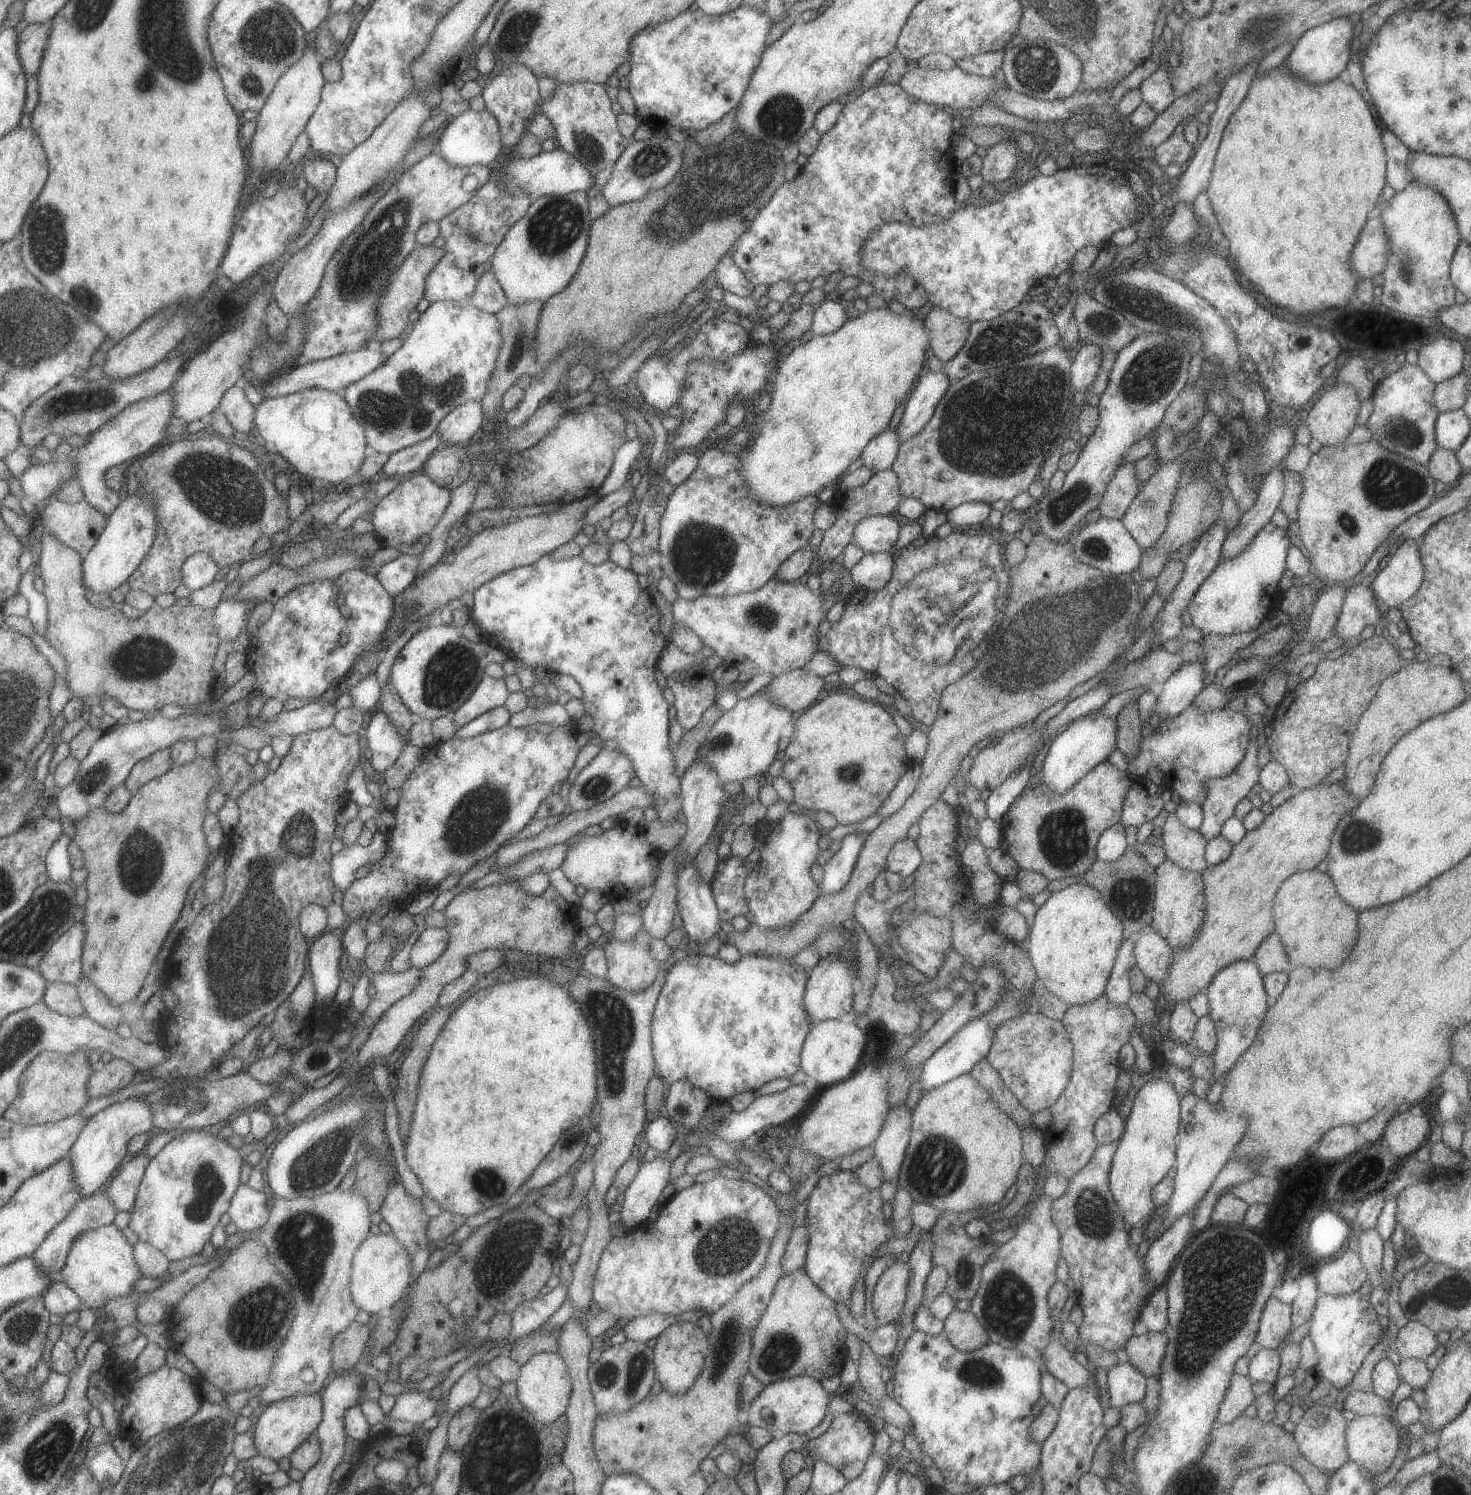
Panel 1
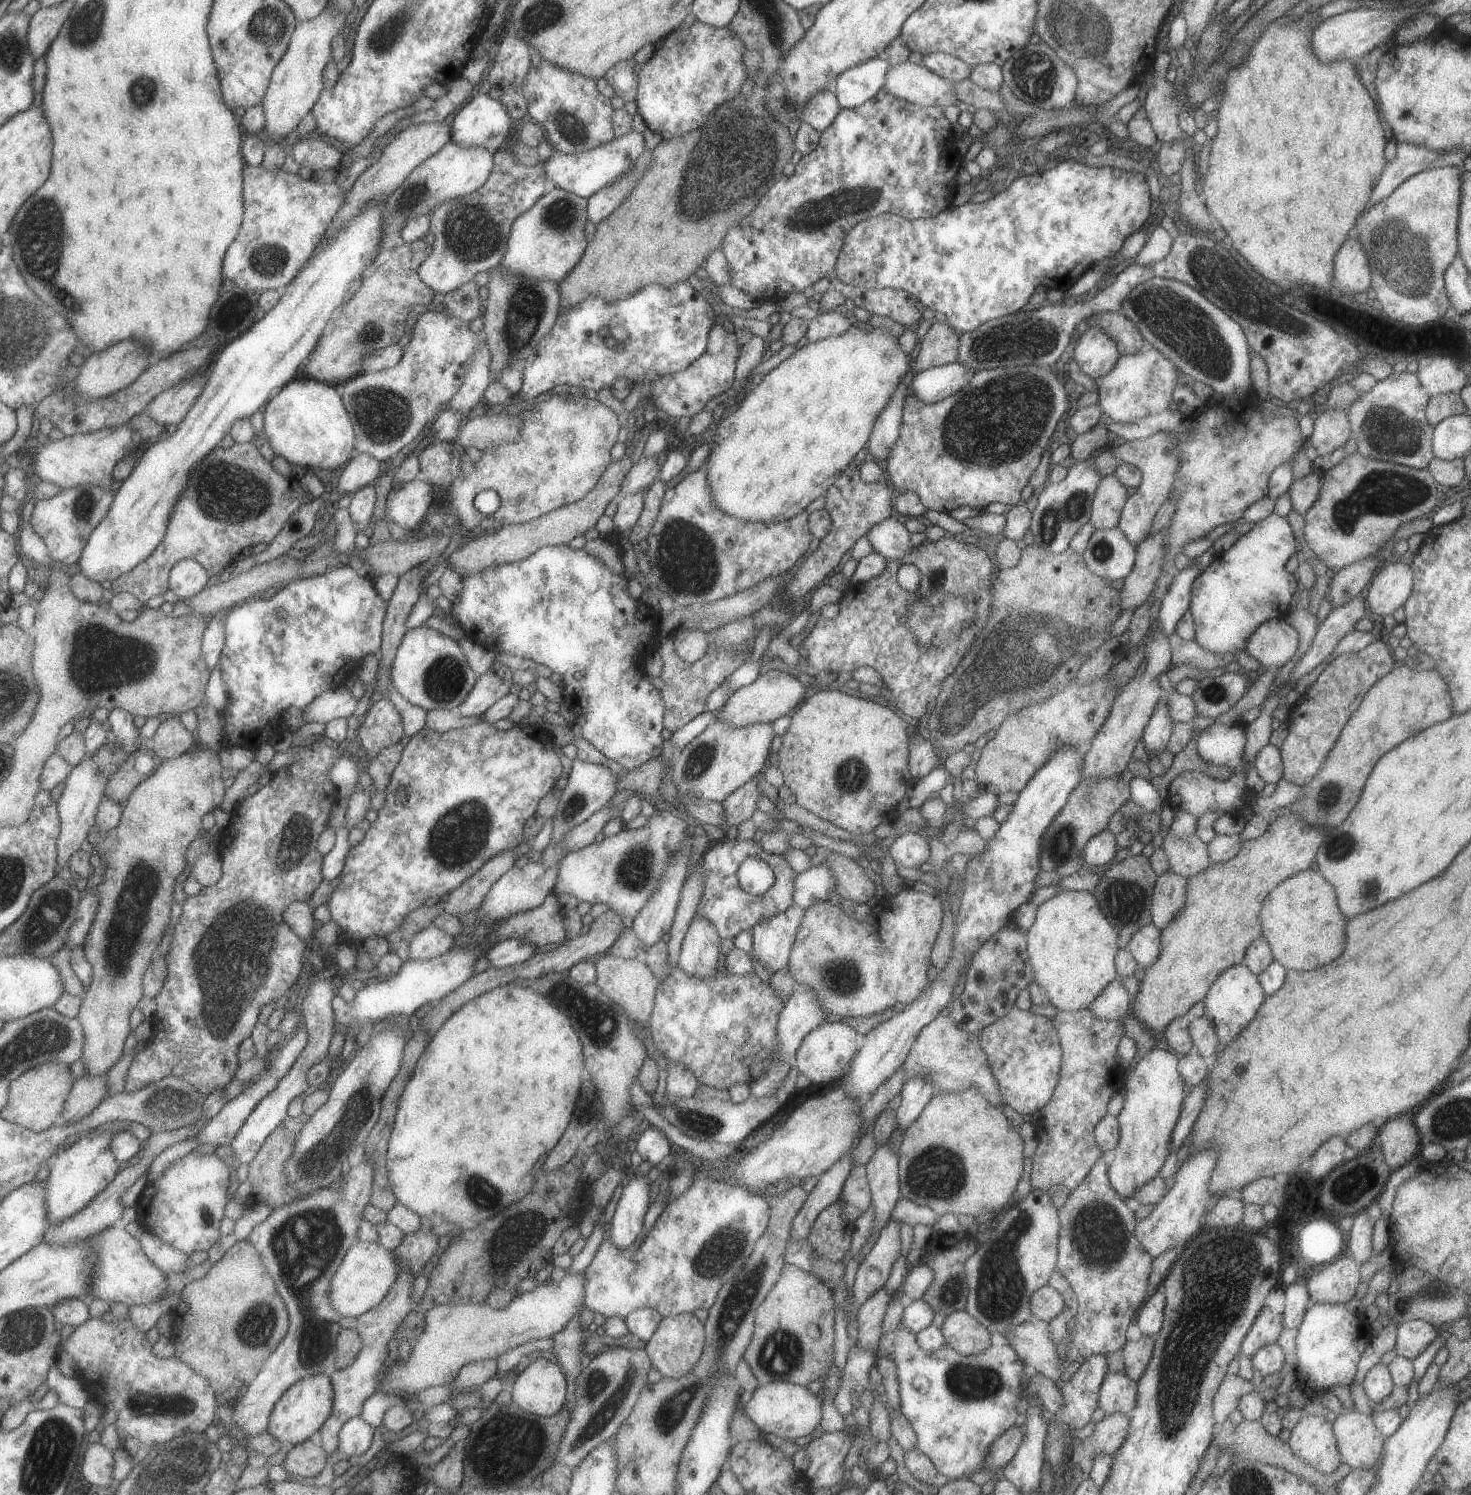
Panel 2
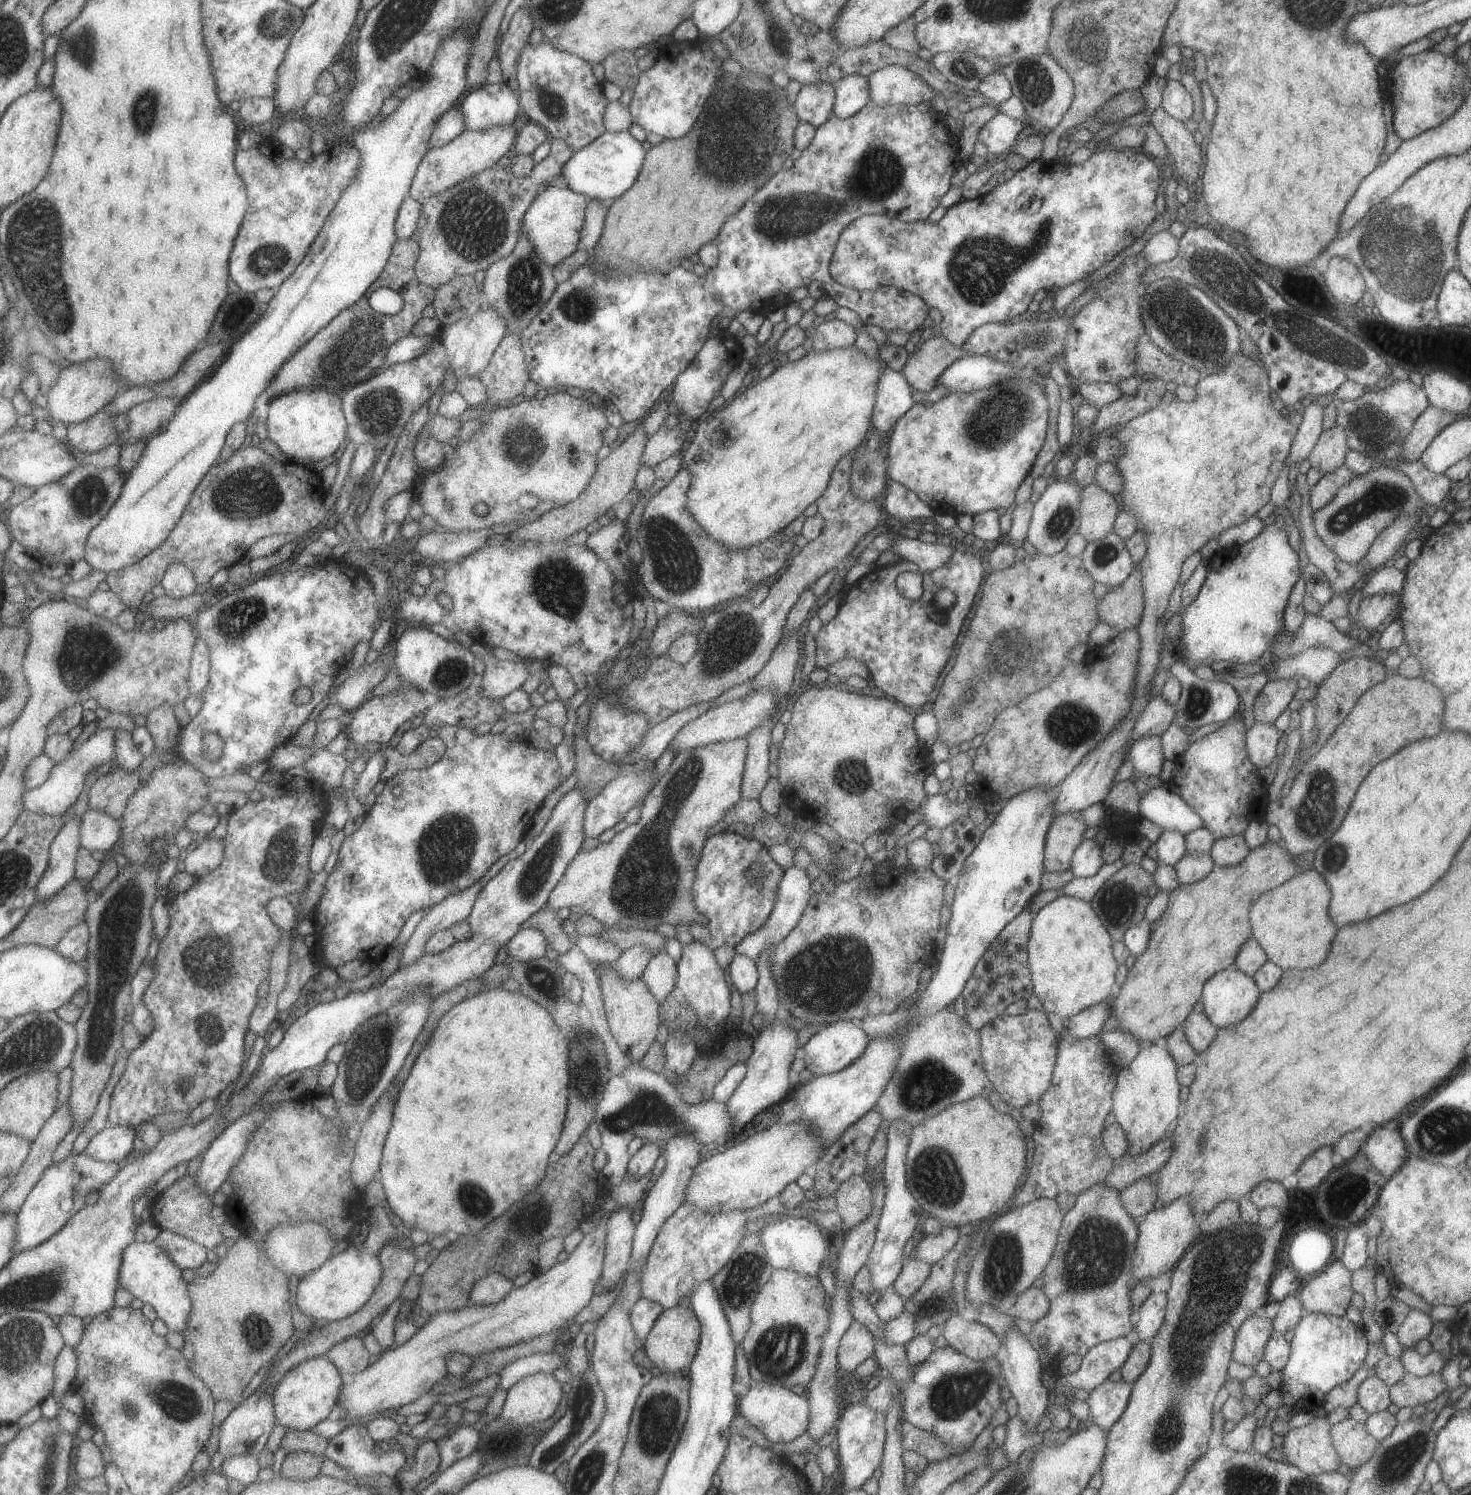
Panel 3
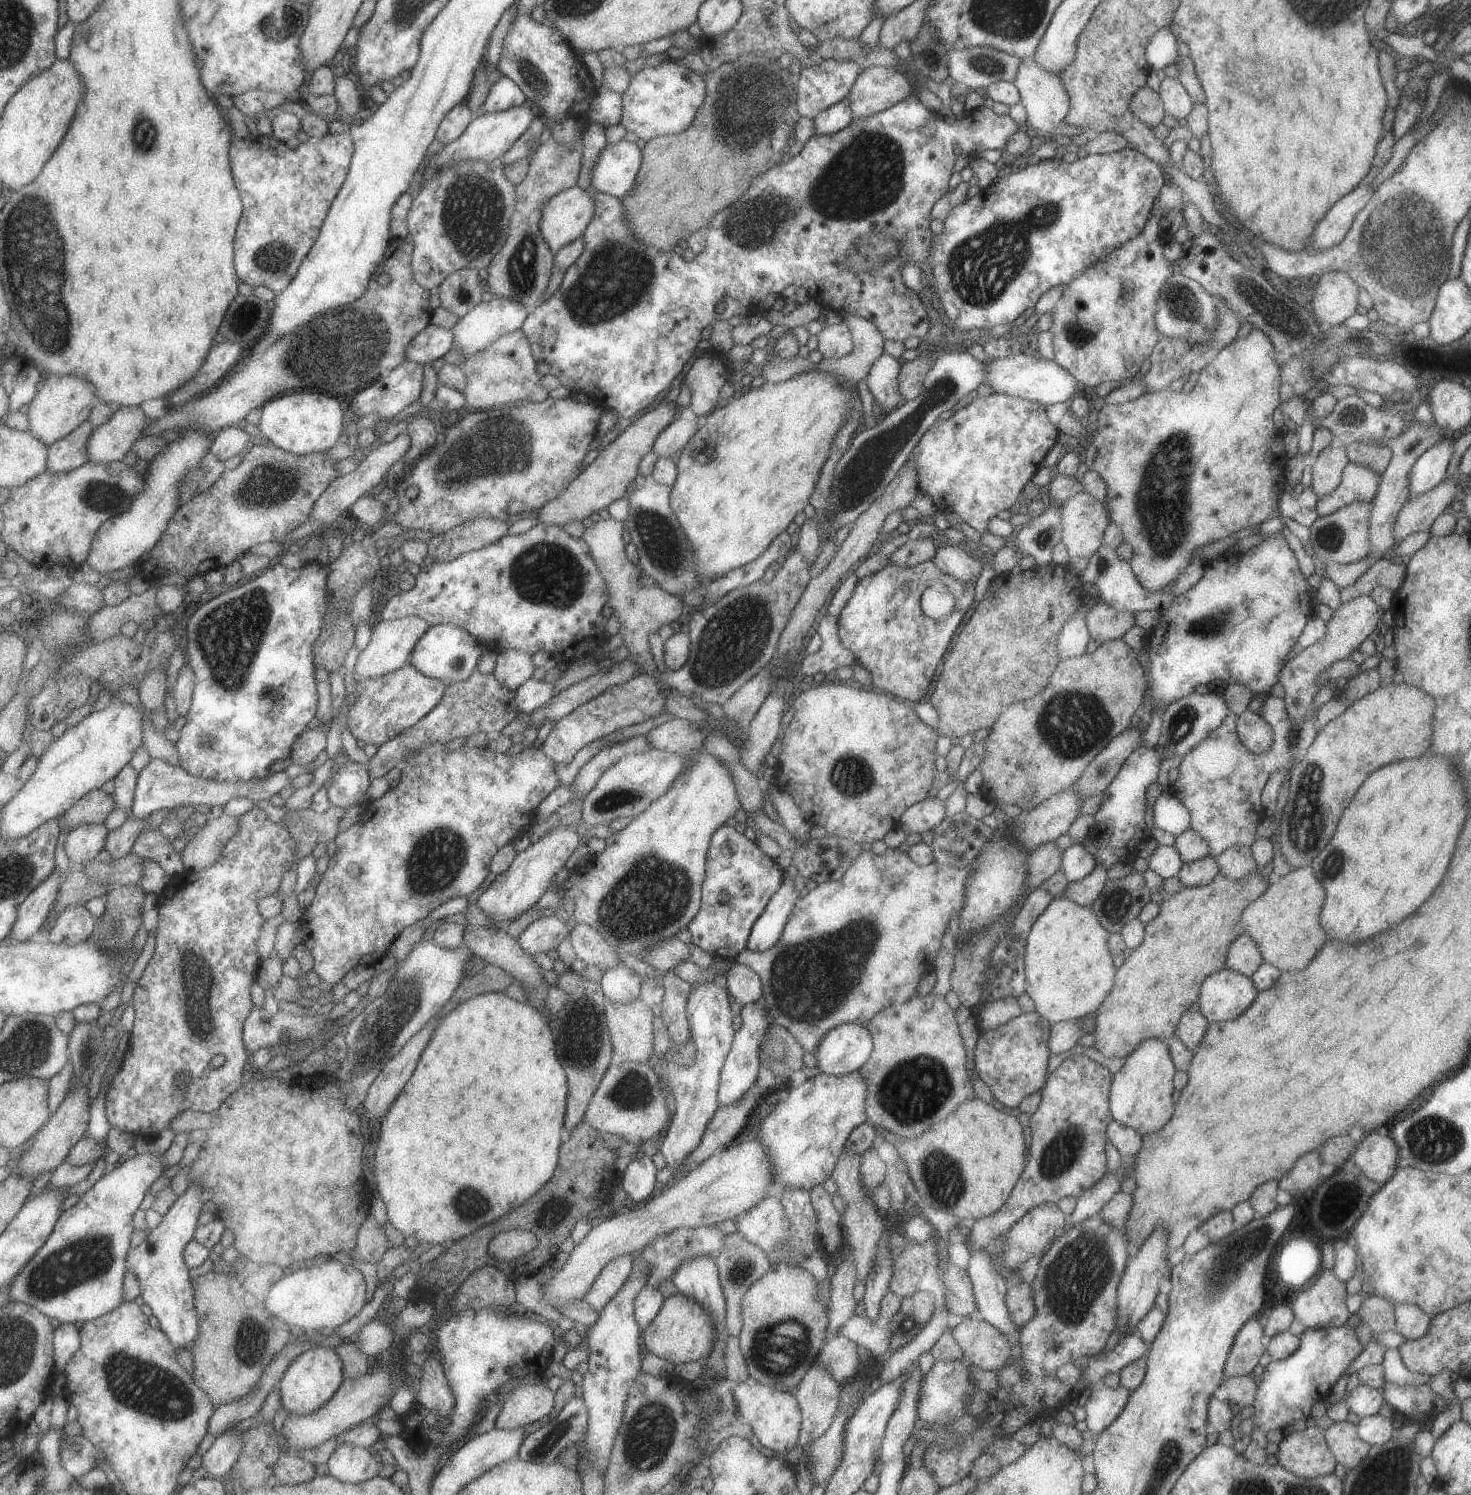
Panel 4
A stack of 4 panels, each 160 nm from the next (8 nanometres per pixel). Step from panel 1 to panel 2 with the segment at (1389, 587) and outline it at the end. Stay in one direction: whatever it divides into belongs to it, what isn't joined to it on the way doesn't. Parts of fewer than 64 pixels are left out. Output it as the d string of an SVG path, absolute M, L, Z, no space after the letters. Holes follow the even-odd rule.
M1399 560L1385 563L1373 576L1365 591L1368 611L1372 618L1383 618L1405 606L1415 578L1411 566Z

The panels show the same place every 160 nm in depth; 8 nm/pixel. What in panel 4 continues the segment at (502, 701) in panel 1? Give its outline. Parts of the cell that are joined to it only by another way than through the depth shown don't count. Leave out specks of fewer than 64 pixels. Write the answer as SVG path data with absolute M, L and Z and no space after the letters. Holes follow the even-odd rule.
M514 648L500 653L494 673L504 686L519 690L533 678L534 672L536 672L534 656L524 650Z

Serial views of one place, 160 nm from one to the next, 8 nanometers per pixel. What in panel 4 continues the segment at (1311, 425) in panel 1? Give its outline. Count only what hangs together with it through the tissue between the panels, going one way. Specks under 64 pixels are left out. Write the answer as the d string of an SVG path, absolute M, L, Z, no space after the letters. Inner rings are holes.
M1336 441L1312 459L1311 486L1318 498L1328 496L1332 490L1336 490L1340 486L1344 468L1349 462L1345 446Z

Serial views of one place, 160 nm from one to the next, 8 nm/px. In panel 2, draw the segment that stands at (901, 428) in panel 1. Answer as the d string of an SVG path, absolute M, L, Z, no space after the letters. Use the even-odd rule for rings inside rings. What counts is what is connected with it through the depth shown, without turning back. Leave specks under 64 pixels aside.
M958 361L933 366L914 375L909 392L922 403L937 403L952 396L954 391L968 384L970 374L973 373Z

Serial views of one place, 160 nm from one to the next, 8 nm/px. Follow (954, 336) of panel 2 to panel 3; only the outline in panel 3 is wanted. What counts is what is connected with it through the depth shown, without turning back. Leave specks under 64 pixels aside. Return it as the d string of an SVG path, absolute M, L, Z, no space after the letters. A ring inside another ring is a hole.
M937 331L919 349L910 354L902 372L913 390L930 392L942 372L966 354L962 348L952 344Z

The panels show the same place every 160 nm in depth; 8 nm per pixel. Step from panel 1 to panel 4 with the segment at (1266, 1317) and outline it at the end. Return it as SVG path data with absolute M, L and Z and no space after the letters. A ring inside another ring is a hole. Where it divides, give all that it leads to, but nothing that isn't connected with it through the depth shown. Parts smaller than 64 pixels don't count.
M1252 1318L1236 1334L1224 1366L1224 1378L1250 1375L1264 1354L1266 1336L1262 1324Z

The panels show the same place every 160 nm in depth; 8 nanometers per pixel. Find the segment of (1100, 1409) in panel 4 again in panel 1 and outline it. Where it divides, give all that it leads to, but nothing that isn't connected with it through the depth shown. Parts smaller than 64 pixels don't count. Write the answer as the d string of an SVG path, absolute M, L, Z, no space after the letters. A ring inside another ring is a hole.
M1130 1362L1118 1363L1108 1370L1108 1394L1111 1407L1122 1409L1128 1404L1142 1403L1146 1392L1147 1378Z

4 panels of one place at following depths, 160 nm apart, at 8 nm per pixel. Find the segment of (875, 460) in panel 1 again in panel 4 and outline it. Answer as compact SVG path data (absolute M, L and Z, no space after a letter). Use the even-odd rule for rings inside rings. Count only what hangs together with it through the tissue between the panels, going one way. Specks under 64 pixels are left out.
M882 354L870 368L866 385L874 397L885 411L892 411L894 408L901 406L906 401L897 394L898 376L900 373L900 360Z

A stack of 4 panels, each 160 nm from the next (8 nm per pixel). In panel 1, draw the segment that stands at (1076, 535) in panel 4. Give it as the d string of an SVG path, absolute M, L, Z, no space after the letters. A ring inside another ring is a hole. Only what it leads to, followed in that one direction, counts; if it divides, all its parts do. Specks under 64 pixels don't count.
M1124 463L1116 470L1114 478L1106 486L1106 493L1098 506L1100 516L1121 520L1126 514L1128 506L1132 504L1132 500L1141 490L1142 487L1136 478L1134 463Z

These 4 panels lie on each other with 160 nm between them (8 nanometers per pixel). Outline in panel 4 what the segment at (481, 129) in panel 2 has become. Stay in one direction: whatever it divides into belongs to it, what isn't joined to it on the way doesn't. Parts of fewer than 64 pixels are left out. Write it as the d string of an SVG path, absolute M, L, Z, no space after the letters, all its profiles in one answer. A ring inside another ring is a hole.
M503 76L486 100L484 113L502 112L529 103L527 93L516 80Z

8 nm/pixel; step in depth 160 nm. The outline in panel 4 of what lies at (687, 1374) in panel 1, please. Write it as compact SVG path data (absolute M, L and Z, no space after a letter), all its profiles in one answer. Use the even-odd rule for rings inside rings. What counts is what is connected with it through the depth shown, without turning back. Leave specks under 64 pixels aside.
M678 1291L664 1300L654 1321L641 1330L641 1339L645 1352L651 1352L676 1366L706 1360L710 1356L710 1350L714 1348L716 1330L710 1314L702 1308L702 1304Z

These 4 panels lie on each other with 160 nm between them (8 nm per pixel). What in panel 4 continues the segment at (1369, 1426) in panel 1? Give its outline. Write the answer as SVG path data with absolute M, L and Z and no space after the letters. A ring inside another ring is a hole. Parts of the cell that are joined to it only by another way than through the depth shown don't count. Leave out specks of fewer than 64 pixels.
M1349 1421L1334 1422L1323 1433L1332 1458L1347 1470L1358 1466L1370 1451L1371 1446L1358 1438L1357 1426Z

